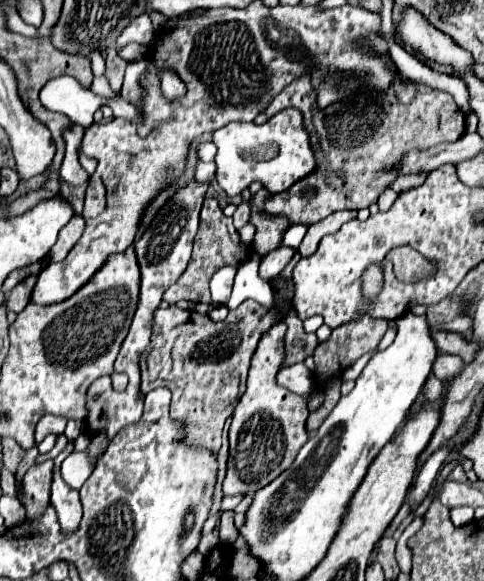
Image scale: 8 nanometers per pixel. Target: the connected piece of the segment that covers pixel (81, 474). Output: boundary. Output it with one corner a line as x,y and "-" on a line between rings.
93,437
87,453
71,453
61,463
61,477
65,479
65,483
71,485
73,489
81,489
81,485
93,473
93,467
99,455
105,451
105,447
107,447
105,437

